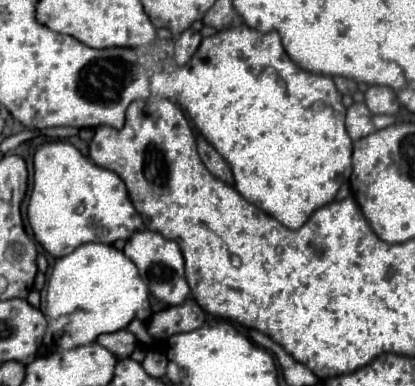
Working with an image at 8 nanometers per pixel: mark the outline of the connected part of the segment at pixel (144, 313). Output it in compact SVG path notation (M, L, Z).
M82 244L72 254L60 258L50 272L45 290L45 301L41 301L40 309L48 318L48 332L52 334L56 352L88 346L96 342L100 334L110 334L128 328L134 318L146 322L152 316L148 288L142 282L138 268L132 264L132 260L124 256L124 252L108 244Z

